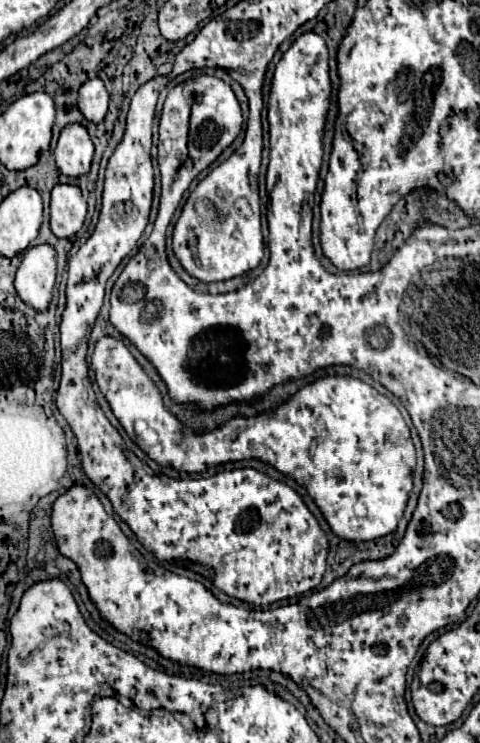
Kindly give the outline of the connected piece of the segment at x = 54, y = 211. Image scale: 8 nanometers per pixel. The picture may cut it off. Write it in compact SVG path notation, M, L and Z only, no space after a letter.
M55 185L51 191L51 231L59 239L73 237L85 221L87 203L75 185Z

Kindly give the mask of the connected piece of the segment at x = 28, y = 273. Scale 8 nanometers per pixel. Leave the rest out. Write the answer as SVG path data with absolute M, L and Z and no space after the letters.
M37 245L25 253L15 275L15 289L31 309L49 309L55 289L55 249L51 245Z

